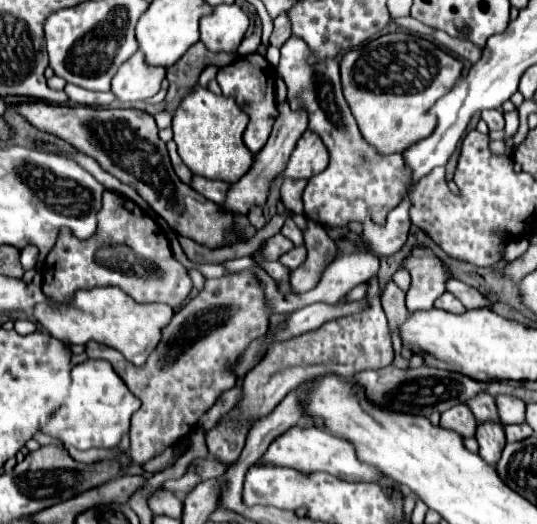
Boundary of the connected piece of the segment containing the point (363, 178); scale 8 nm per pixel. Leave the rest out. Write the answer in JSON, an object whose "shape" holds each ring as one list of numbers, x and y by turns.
{"shape":[[291,36,283,46,281,46,281,62,277,66,279,76,285,80,287,84,287,100,291,108,305,108,305,112,309,114,309,130,313,130,323,144,329,150,329,166,309,178,307,188,303,192,303,204,305,204,305,216,309,220,315,220,323,226,345,226,349,220,357,220,363,222,369,214,377,220,383,220,385,214,389,212,389,208,397,206,401,200,401,192,405,192,405,186,409,184,409,170,405,168,403,156,401,154,389,154,389,156,381,156,375,152,373,146,365,144,365,140,359,134,357,122,341,94,341,80,339,80,339,62,337,58,329,58,329,60,319,60,317,64,309,64,309,58,313,56,311,48,297,36]]}

